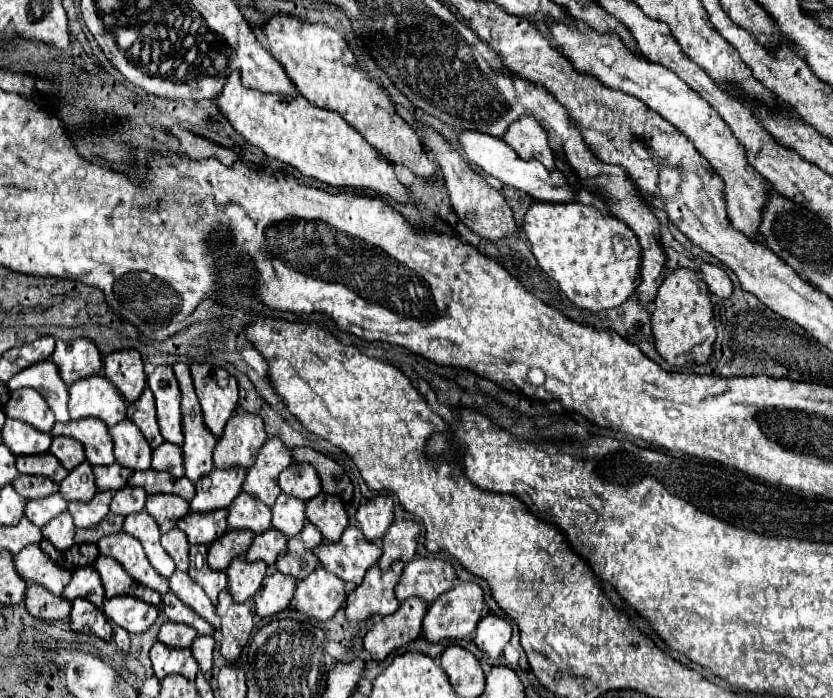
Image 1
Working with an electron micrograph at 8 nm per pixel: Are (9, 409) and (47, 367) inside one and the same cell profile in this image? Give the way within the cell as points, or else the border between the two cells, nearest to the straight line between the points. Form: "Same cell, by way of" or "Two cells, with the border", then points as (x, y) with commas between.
Two cells, with the border (11, 392), (23, 388), (32, 388), (41, 393), (51, 412), (54, 412), (55, 422)

